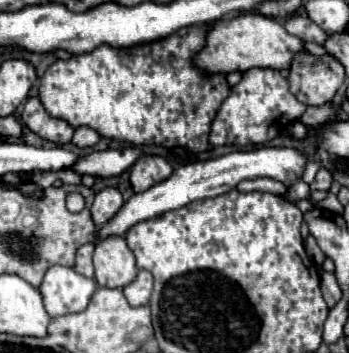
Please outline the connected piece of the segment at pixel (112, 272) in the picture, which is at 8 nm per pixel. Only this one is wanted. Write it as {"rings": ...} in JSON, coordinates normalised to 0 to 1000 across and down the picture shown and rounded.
{"rings":[[[315,666],[275,688],[269,756],[287,813],[355,819],[395,779],[384,717],[367,705],[355,671],[344,666]]]}

